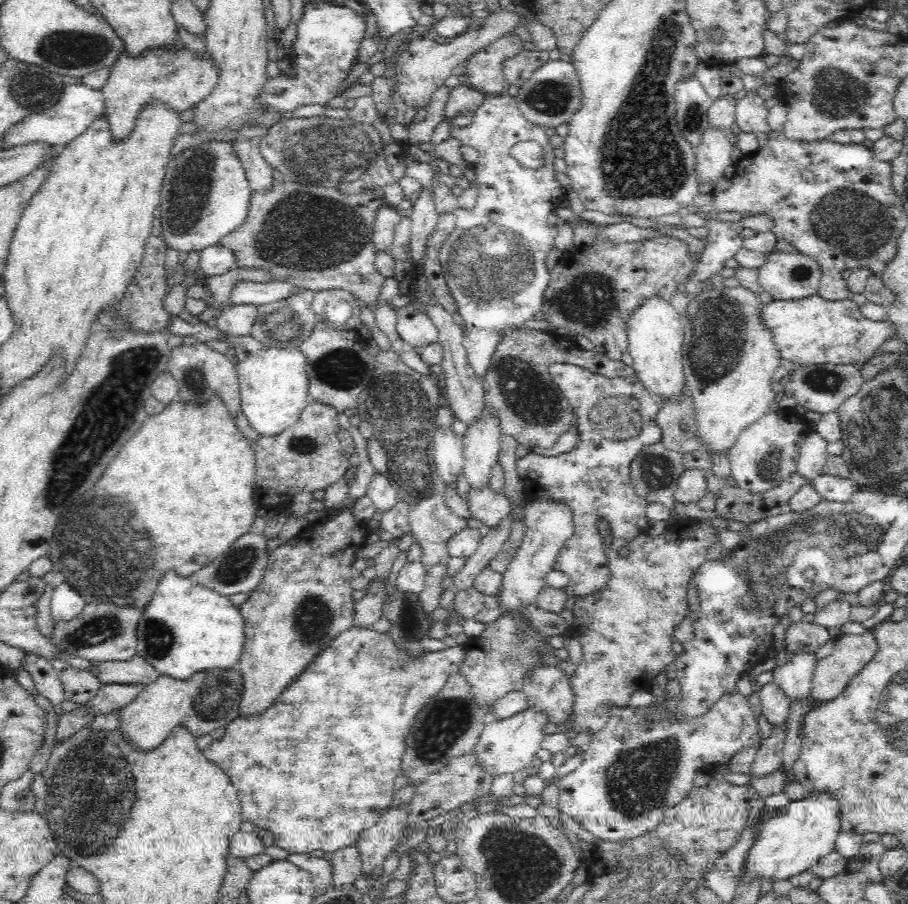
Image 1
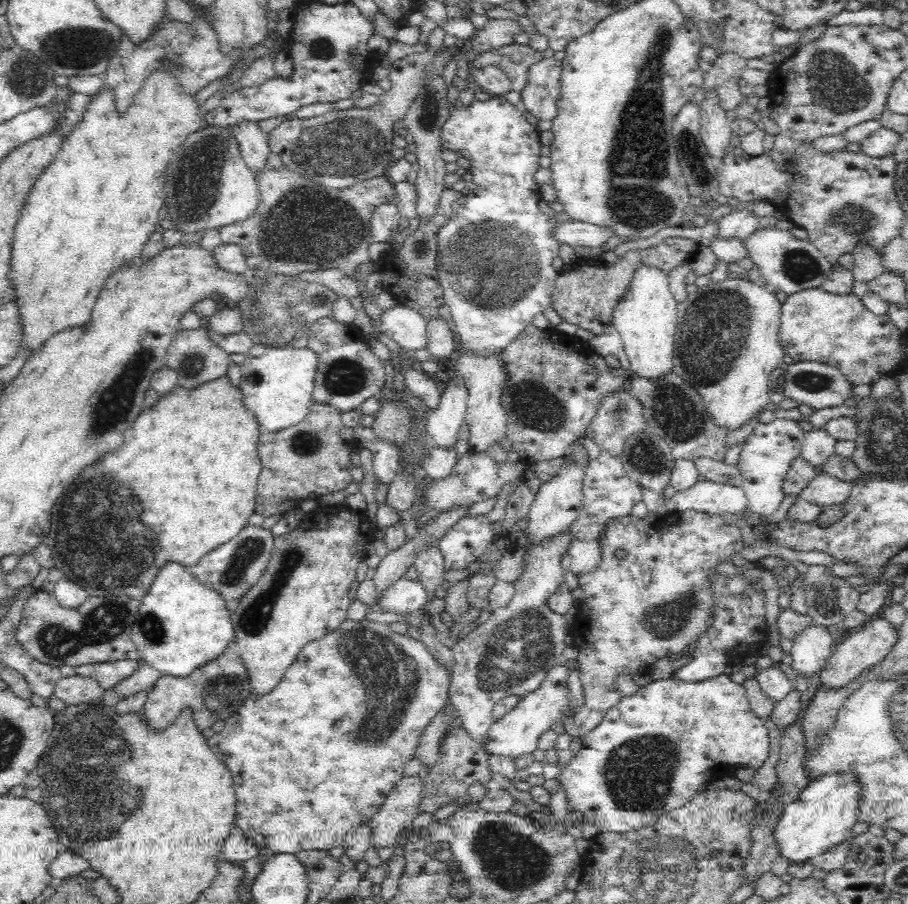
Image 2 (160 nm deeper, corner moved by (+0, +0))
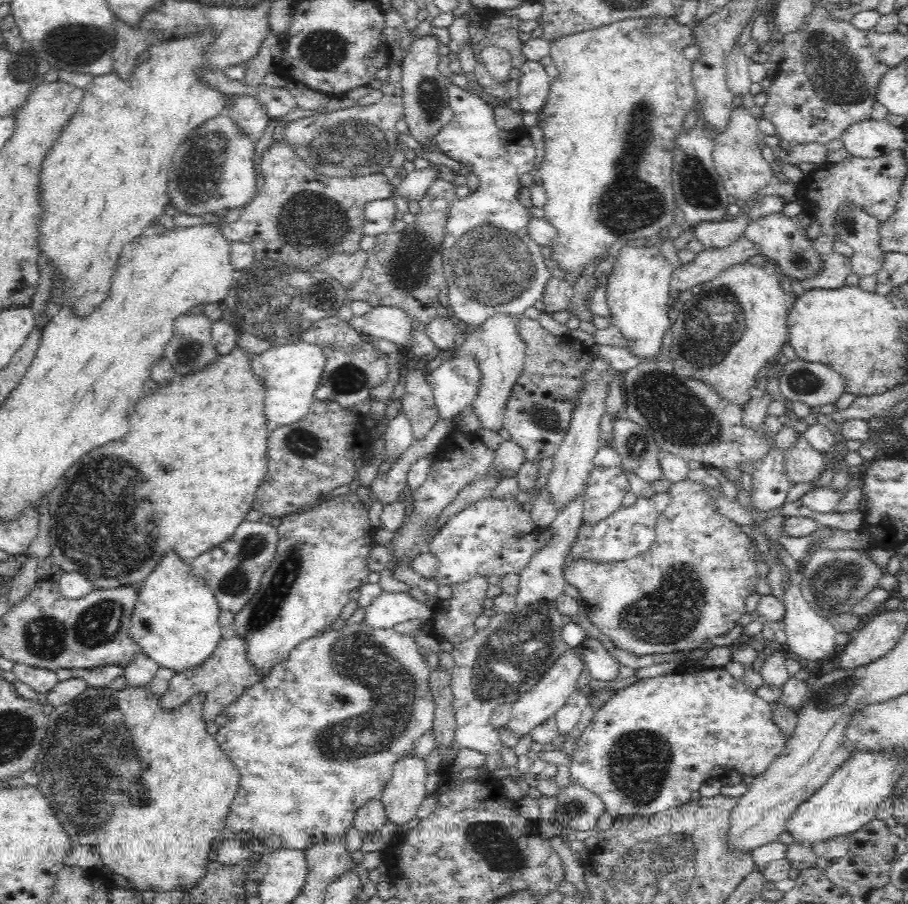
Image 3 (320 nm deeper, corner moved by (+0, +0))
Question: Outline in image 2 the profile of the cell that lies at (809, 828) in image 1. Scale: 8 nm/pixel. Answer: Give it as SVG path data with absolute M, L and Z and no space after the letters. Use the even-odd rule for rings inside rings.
M830 772L810 780L794 802L785 804L776 824L774 837L780 847L780 857L789 862L805 863L829 851L831 847L852 840L852 829L859 813L859 781L854 774Z

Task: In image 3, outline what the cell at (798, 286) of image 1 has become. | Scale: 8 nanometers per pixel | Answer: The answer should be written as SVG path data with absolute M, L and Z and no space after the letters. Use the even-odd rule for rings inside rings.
M782 210L764 214L758 220L749 220L746 226L745 235L758 245L759 256L762 260L774 260L778 264L777 270L782 276L791 278L791 280L804 280L814 276L822 268L820 255L812 248L813 241L804 237L800 233L800 226L785 215Z

